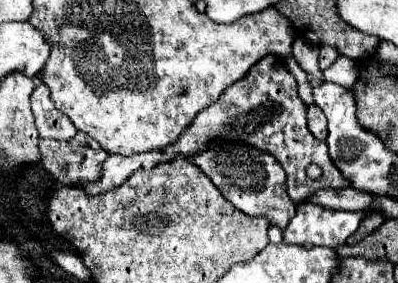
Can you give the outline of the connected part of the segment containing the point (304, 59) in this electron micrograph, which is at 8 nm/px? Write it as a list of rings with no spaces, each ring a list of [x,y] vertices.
[[[297,38],[297,40],[293,42],[293,56],[295,56],[297,64],[299,64],[309,76],[321,80],[321,78],[323,78],[323,72],[321,72],[321,68],[317,66],[317,54],[319,54],[319,48],[317,48],[315,44],[311,44],[311,42],[303,40],[303,38]]]

